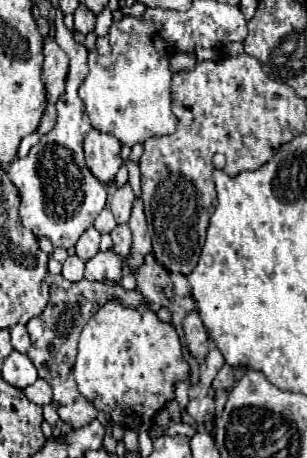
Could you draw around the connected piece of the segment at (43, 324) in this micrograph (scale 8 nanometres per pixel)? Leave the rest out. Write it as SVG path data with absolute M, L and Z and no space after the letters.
M51 273L47 275L47 283L49 283L49 293L51 293L49 303L35 321L27 323L27 331L31 335L31 349L27 351L27 357L37 367L39 377L51 385L51 389L53 389L51 405L57 409L61 421L77 429L77 427L83 427L89 421L93 421L97 415L95 405L91 405L91 401L87 401L79 393L79 389L75 385L75 377L73 377L77 341L79 341L79 333L83 331L83 325L87 325L87 321L111 299L119 301L125 307L135 307L135 309L145 299L137 289L127 291L121 285L109 287L105 283L97 283L97 281L93 283L87 279L83 279L79 283L71 283L71 281L63 279L63 275L51 275Z

